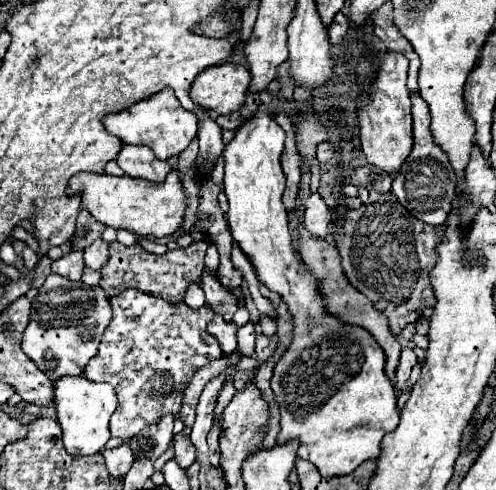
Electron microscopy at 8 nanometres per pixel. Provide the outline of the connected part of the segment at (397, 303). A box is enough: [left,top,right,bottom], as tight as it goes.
[330,187,444,335]

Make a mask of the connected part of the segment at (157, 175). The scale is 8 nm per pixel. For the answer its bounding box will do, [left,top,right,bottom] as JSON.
[116,145,174,183]

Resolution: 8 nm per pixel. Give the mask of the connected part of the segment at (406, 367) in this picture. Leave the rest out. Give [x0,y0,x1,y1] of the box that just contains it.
[396,347,416,389]

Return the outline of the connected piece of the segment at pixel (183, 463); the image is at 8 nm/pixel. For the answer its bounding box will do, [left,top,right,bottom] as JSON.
[174,427,196,469]

